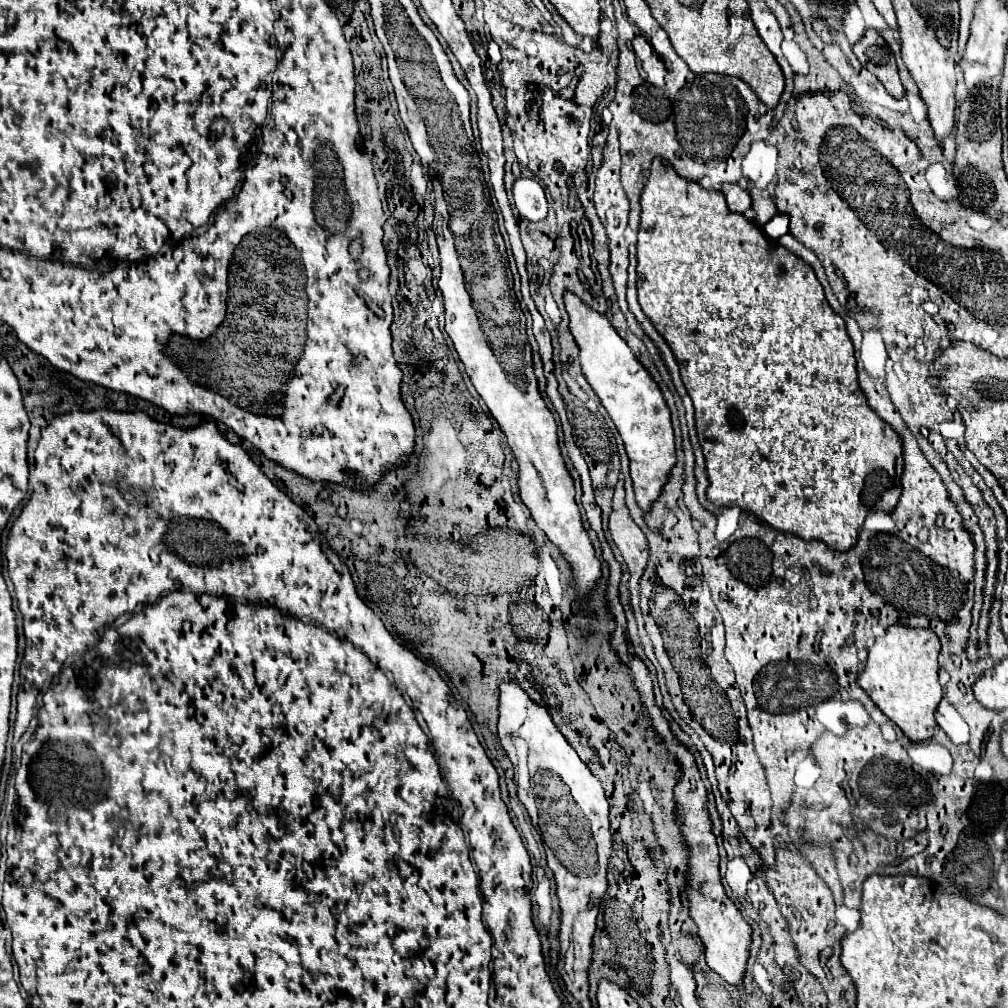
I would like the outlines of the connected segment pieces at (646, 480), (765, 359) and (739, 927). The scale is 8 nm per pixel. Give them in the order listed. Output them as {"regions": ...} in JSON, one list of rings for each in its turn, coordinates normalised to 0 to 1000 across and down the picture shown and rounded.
{"regions":[[[[561,292],[561,306],[566,317],[564,327],[576,345],[578,371],[620,438],[620,448],[626,458],[624,462],[630,498],[636,502],[638,508],[644,508],[656,492],[658,482],[664,478],[666,464],[672,458],[670,433],[660,395],[640,363],[626,351],[626,345],[610,329],[600,313],[588,310],[570,292]]],[[[650,157],[646,163],[646,173],[636,192],[636,206],[636,228],[632,240],[634,302],[668,347],[676,363],[678,381],[688,397],[691,433],[697,442],[701,472],[705,478],[701,484],[701,494],[709,502],[733,502],[769,526],[785,528],[799,536],[816,536],[820,542],[832,548],[842,546],[850,538],[850,530],[860,510],[870,506],[884,508],[890,500],[894,488],[892,474],[896,468],[896,442],[894,433],[890,433],[888,427],[862,405],[860,395],[850,379],[850,357],[844,335],[838,327],[838,317],[828,312],[818,298],[818,290],[809,274],[809,268],[799,258],[779,248],[779,244],[775,244],[771,238],[759,234],[749,220],[741,218],[737,212],[725,210],[715,190],[699,188],[695,183],[676,177],[664,163],[658,161],[658,157]]],[[[682,879],[684,905],[693,921],[693,929],[699,937],[699,950],[705,962],[709,962],[719,974],[729,980],[737,978],[739,956],[745,940],[745,919],[739,915],[731,899],[721,891],[717,879]]]]}

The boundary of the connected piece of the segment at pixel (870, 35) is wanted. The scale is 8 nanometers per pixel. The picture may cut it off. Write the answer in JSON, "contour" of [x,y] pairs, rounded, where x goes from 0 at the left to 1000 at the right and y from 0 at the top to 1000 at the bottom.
{"contour":[[[866,28],[858,30],[856,38],[846,46],[846,52],[852,58],[852,62],[876,81],[878,89],[886,97],[898,95],[898,87],[892,79],[888,56],[870,30],[866,30]]]}

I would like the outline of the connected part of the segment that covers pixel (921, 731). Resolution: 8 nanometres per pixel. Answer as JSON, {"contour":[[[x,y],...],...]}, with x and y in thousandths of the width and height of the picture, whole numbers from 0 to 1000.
{"contour":[[[886,619],[880,623],[880,629],[870,633],[862,643],[858,665],[852,669],[854,683],[864,690],[872,704],[906,736],[922,734],[930,720],[928,704],[936,692],[930,659],[932,645],[934,639],[926,625]]]}

